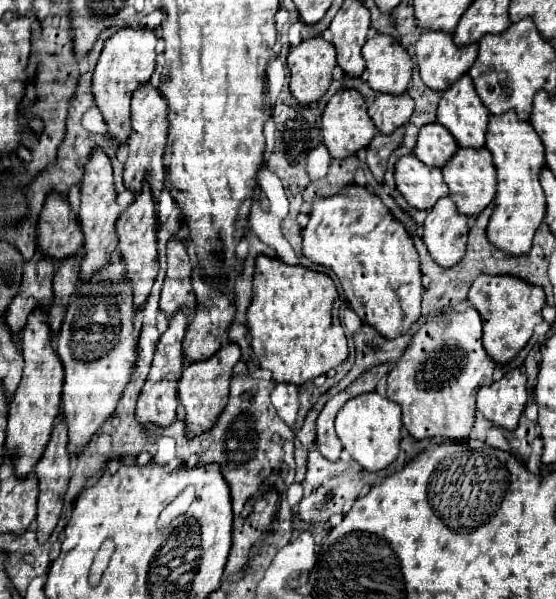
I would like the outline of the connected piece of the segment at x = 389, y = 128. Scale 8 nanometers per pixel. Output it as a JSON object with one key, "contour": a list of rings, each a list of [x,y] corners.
{"contour":[[[377,95],[369,107],[369,117],[373,119],[377,131],[383,135],[391,135],[397,127],[403,127],[411,115],[413,115],[413,99],[409,95]]]}

